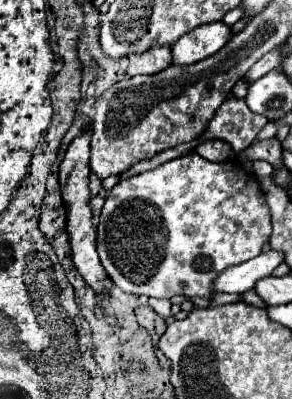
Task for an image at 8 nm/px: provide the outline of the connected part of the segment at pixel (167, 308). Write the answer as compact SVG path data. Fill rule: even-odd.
M149 298L149 304L153 306L153 310L155 310L161 318L169 318L169 316L171 316L171 302L169 302L169 300Z

